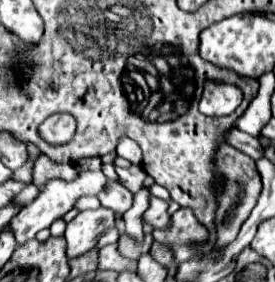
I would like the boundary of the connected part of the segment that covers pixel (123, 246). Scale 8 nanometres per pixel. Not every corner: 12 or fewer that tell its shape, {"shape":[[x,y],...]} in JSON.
{"shape":[[116,213],[120,230],[118,251],[122,257],[138,261],[140,255],[150,253],[152,233],[142,241],[134,241],[124,233],[123,215]]}

